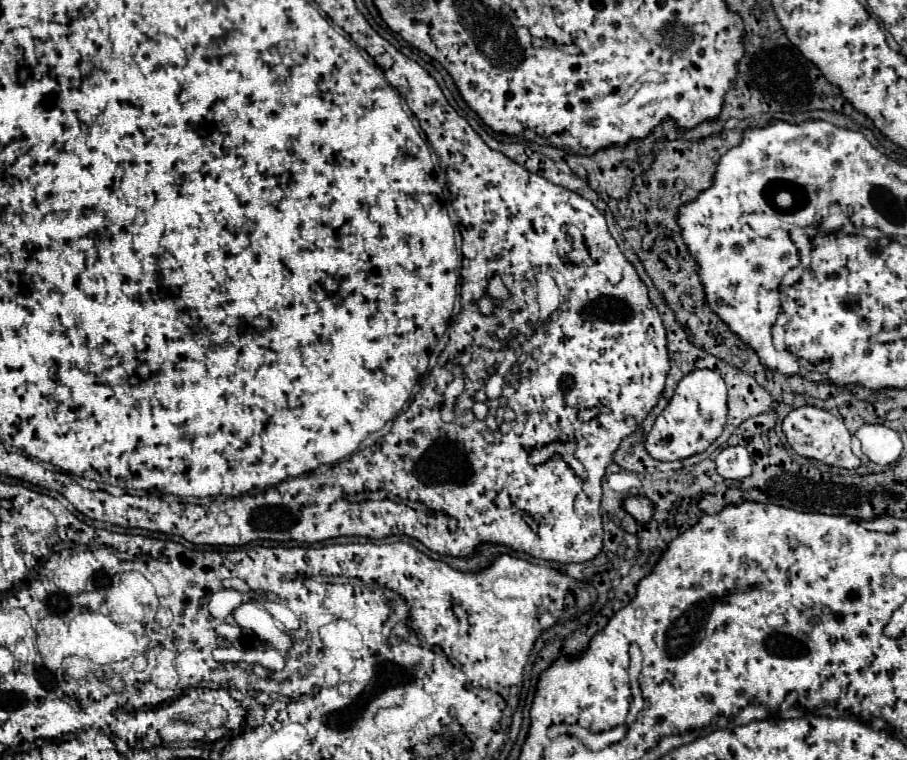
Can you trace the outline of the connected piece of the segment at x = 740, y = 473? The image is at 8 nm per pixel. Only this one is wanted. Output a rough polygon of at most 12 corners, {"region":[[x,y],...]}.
{"region":[[742,445],[726,447],[716,457],[724,479],[752,473],[750,453]]}

